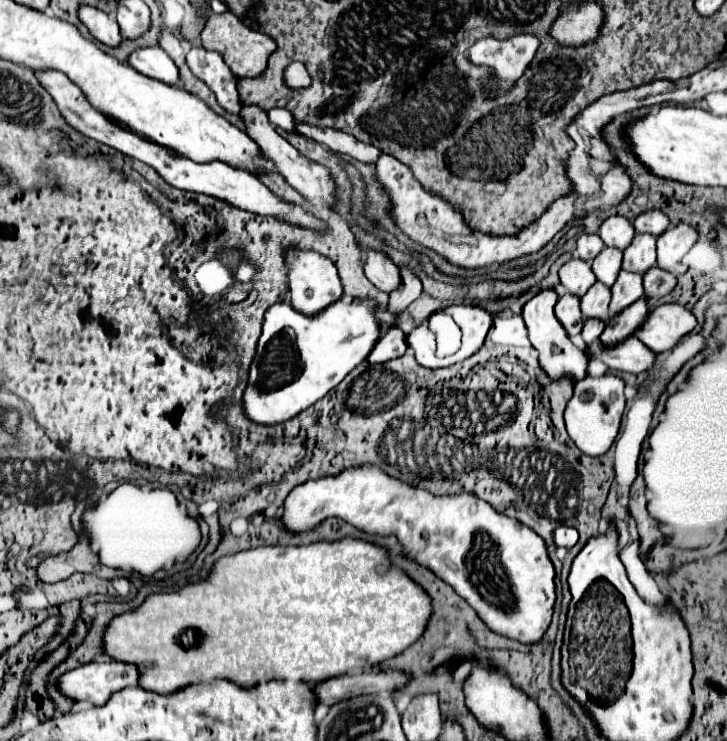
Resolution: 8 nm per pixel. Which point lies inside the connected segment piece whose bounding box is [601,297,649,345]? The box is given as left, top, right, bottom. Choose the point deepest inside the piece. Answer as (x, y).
(621, 326)

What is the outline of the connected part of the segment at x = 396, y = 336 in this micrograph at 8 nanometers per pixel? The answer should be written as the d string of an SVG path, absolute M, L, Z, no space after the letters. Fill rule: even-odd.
M391 327L375 345L375 349L369 355L369 363L377 365L377 363L387 363L389 359L401 357L407 351L407 335L401 331L401 327Z

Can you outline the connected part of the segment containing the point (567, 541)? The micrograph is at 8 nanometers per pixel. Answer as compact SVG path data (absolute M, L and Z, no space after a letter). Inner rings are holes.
M559 527L557 531L555 531L555 545L557 547L565 547L565 549L571 549L575 543L577 543L577 539L579 539L579 533L577 533L577 529L573 529L573 527Z

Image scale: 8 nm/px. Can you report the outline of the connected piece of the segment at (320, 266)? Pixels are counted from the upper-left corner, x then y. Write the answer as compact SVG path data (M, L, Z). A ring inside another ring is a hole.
M299 247L285 249L283 257L285 257L285 263L289 267L291 303L297 311L301 311L305 315L315 315L343 295L341 281L337 275L337 267L327 257L323 257L315 251L309 251L309 249L299 249Z

